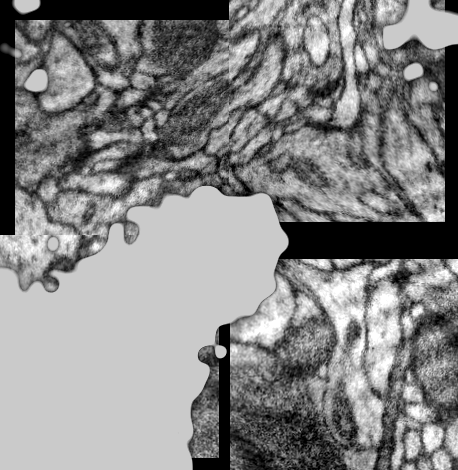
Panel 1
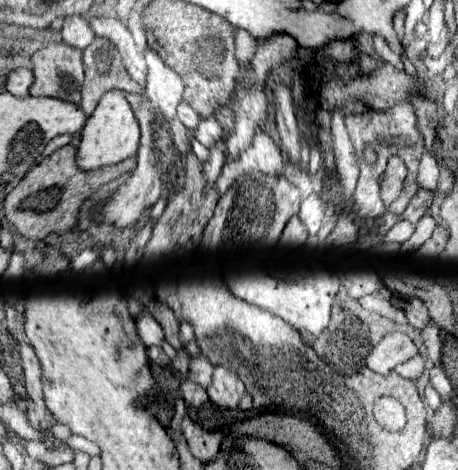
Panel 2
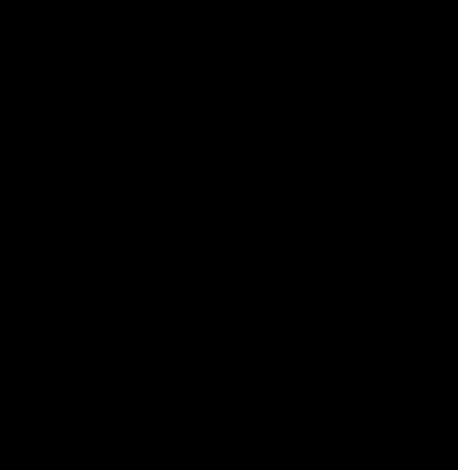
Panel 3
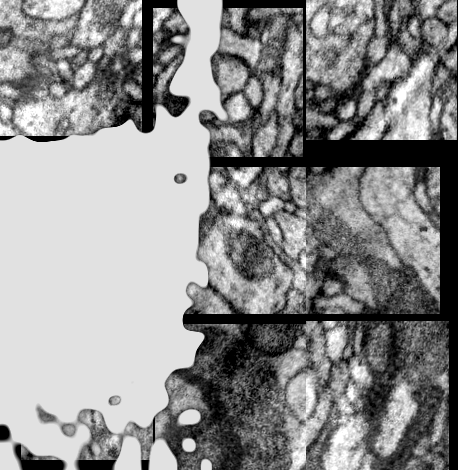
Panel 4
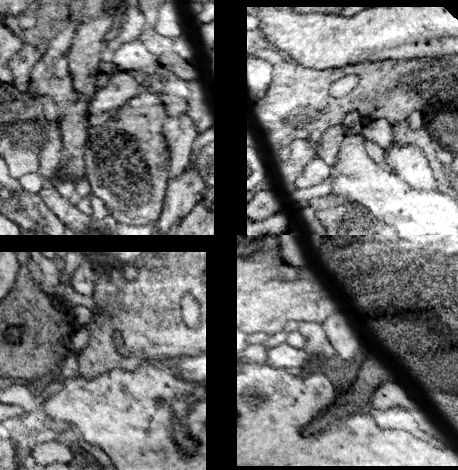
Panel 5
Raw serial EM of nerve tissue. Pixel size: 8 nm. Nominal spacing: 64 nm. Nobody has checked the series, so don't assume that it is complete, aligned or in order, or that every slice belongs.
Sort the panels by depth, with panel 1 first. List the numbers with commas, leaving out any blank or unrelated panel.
1, 5, 4, 2

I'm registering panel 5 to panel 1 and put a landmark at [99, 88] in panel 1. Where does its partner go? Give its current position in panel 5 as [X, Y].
[19, 218]

